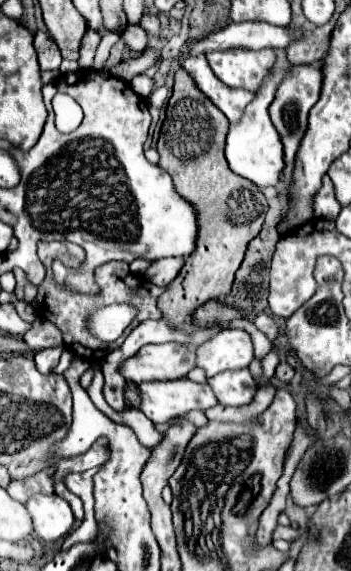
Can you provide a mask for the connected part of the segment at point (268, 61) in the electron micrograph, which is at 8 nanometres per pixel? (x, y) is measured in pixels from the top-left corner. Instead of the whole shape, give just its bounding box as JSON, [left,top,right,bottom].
[207,50,275,92]

